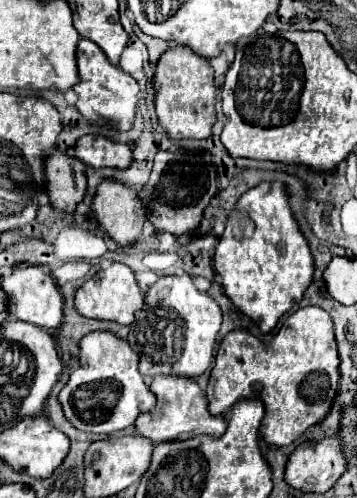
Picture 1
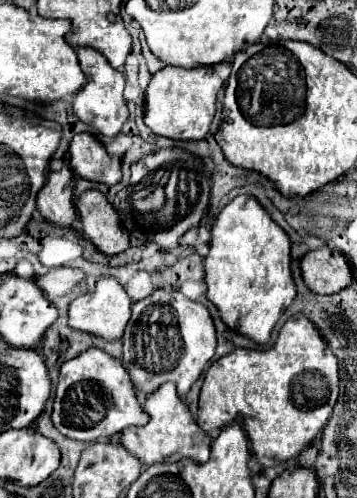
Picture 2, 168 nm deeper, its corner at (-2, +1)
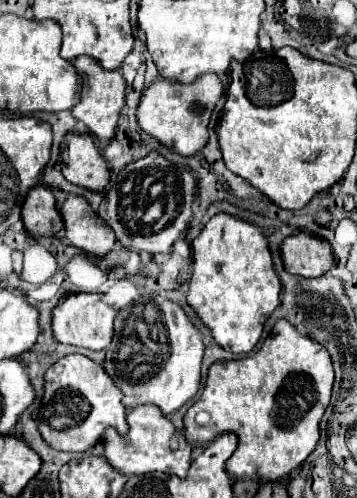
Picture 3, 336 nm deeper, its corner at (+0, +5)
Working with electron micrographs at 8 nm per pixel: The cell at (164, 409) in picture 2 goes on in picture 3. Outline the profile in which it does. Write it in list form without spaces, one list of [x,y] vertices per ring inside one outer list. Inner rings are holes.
[[[136,406],[126,416],[130,430],[128,434],[118,434],[116,428],[108,428],[104,434],[106,460],[126,476],[166,472],[184,478],[192,466],[192,446],[188,444],[184,430],[176,430],[166,414],[160,414],[158,406]]]

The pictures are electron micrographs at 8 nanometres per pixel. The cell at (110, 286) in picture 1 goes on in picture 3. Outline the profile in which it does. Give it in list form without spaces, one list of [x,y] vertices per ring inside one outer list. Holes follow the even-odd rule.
[[[88,292],[66,294],[62,298],[62,304],[54,308],[54,318],[52,318],[54,336],[62,344],[84,346],[90,350],[104,350],[112,342],[116,314],[118,314],[116,308],[102,302],[102,294],[88,294]]]

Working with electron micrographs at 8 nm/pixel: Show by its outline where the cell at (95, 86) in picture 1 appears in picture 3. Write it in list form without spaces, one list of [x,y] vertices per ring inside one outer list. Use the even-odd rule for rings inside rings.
[[[88,56],[74,58],[74,66],[76,66],[76,72],[82,76],[82,96],[80,96],[80,102],[72,108],[72,116],[84,122],[90,128],[90,132],[100,140],[98,148],[104,148],[104,144],[116,132],[116,124],[124,104],[126,82],[118,70],[104,70],[100,64],[94,62],[94,58],[88,58]]]

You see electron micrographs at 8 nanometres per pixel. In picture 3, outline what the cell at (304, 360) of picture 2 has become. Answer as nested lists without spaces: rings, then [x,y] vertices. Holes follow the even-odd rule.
[[[278,320],[270,336],[264,340],[254,356],[226,360],[226,366],[224,360],[220,360],[210,366],[202,396],[190,406],[184,416],[186,438],[190,444],[202,444],[204,440],[216,438],[216,434],[234,432],[238,434],[240,444],[228,460],[228,474],[234,474],[234,478],[252,478],[258,482],[286,478],[312,454],[318,444],[318,424],[330,404],[332,384],[334,370],[328,350],[312,338],[300,334],[288,320]]]

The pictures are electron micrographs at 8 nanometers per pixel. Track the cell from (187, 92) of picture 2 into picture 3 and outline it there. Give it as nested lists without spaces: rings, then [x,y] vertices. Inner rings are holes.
[[[204,74],[204,78],[192,82],[192,86],[158,78],[144,90],[136,118],[140,128],[152,138],[156,138],[160,144],[172,148],[182,156],[192,156],[202,150],[208,142],[208,120],[220,96],[222,82],[216,74]]]

